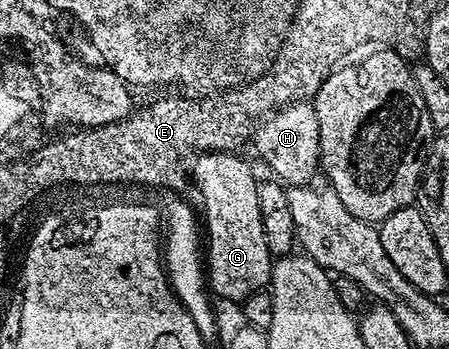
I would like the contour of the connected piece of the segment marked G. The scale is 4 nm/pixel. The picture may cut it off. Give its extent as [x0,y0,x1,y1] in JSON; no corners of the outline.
[193,151,272,303]

